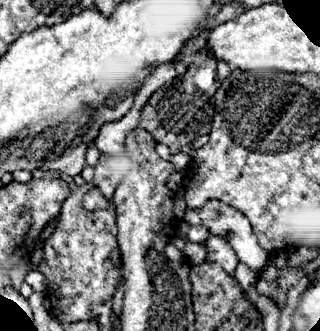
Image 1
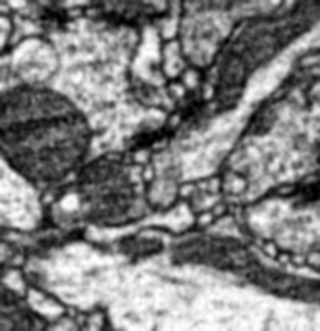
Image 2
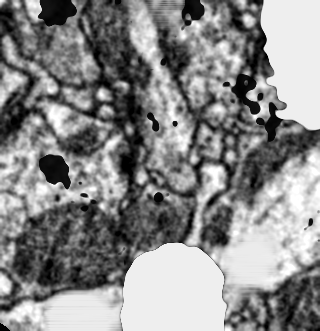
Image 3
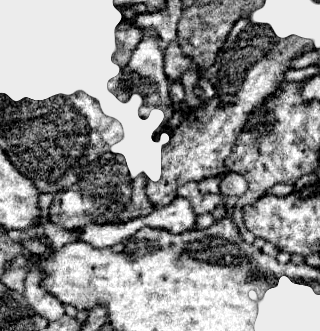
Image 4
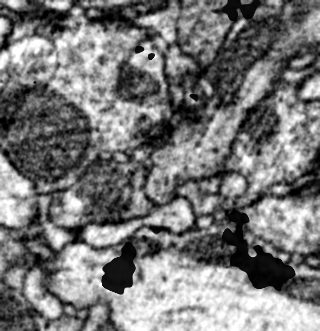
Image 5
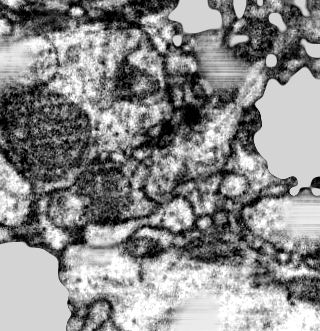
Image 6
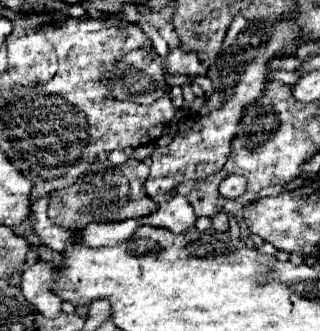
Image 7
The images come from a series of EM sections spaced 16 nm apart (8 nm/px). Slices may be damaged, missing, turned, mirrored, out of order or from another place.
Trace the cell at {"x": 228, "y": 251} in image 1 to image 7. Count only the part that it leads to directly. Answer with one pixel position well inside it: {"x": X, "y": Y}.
{"x": 179, "y": 62}

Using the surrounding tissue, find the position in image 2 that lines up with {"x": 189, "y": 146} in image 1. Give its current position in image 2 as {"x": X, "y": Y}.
{"x": 126, "y": 161}

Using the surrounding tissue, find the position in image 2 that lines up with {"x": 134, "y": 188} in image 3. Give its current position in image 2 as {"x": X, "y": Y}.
{"x": 127, "y": 155}

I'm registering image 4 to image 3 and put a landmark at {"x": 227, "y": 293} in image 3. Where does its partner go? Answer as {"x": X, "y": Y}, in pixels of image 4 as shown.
{"x": 88, "y": 290}

